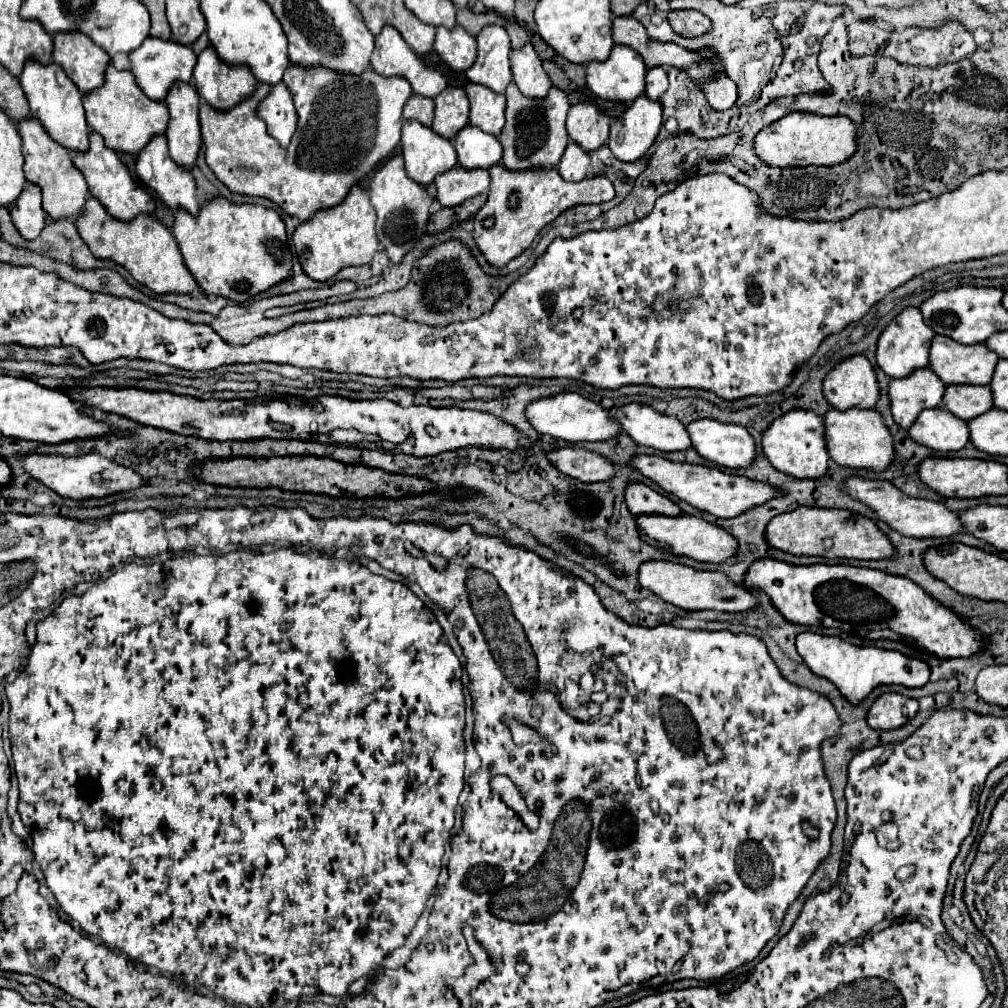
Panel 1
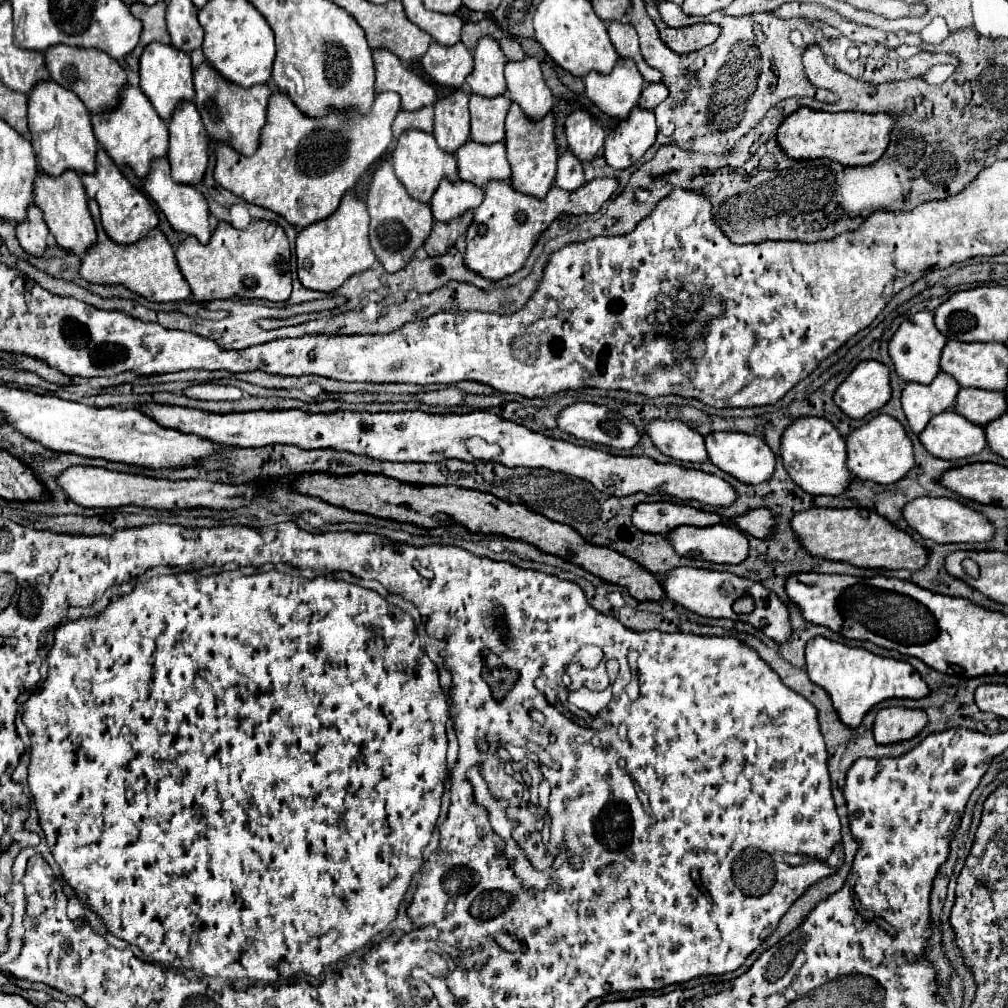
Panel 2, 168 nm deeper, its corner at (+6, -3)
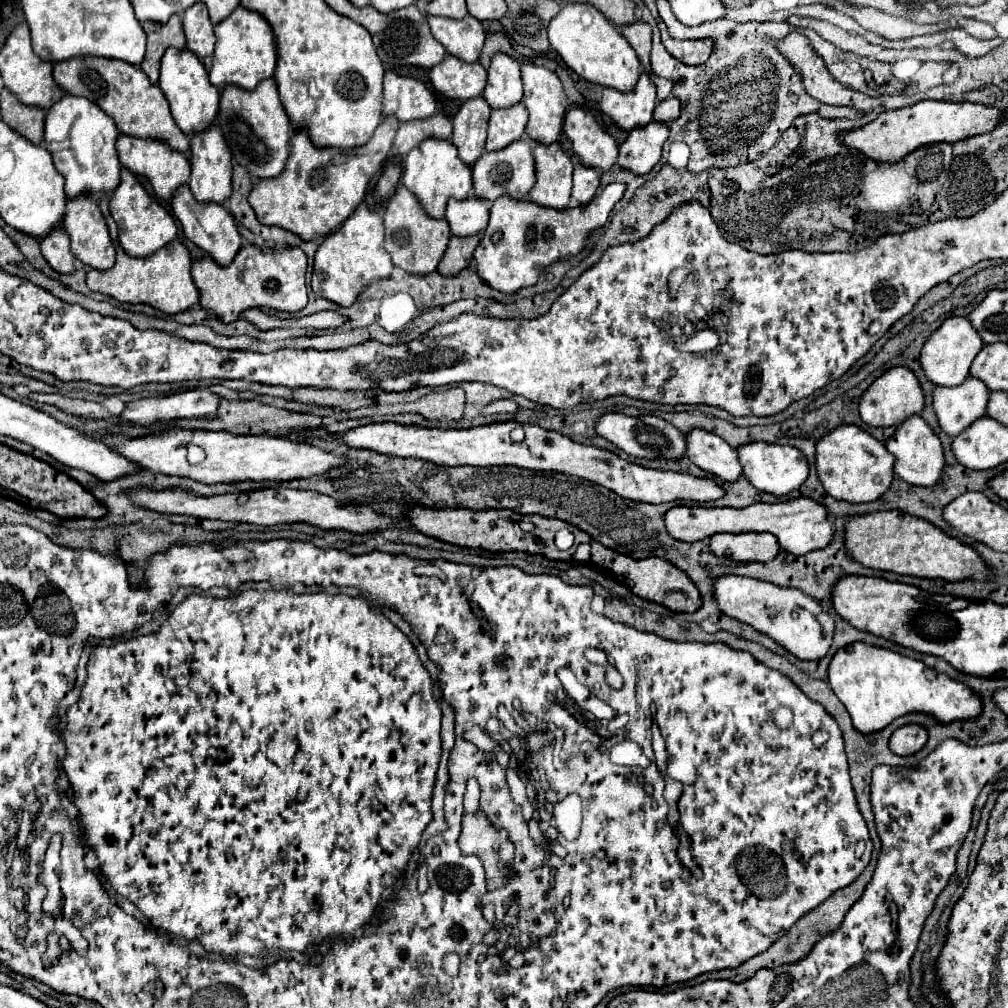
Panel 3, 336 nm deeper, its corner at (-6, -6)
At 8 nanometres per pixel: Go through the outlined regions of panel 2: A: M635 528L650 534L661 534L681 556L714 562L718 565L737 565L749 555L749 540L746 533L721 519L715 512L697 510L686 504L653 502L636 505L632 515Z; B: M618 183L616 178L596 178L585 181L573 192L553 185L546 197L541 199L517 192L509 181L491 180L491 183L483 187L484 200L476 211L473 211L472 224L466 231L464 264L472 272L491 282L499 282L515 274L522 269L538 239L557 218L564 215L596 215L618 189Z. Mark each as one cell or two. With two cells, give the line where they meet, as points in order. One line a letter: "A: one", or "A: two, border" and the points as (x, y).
A: two, border (724, 522), (705, 526), (684, 524), (675, 527), (665, 536)
B: one

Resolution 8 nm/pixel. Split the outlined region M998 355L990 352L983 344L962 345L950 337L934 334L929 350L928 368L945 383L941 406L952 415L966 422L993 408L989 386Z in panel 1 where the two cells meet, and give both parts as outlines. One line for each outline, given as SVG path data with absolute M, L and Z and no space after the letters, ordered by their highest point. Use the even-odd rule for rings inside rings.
M934 334L929 350L928 368L937 375L939 381L950 384L989 385L998 355L990 352L983 344L962 345L950 337Z
M945 385L941 406L966 422L993 408L989 385Z

